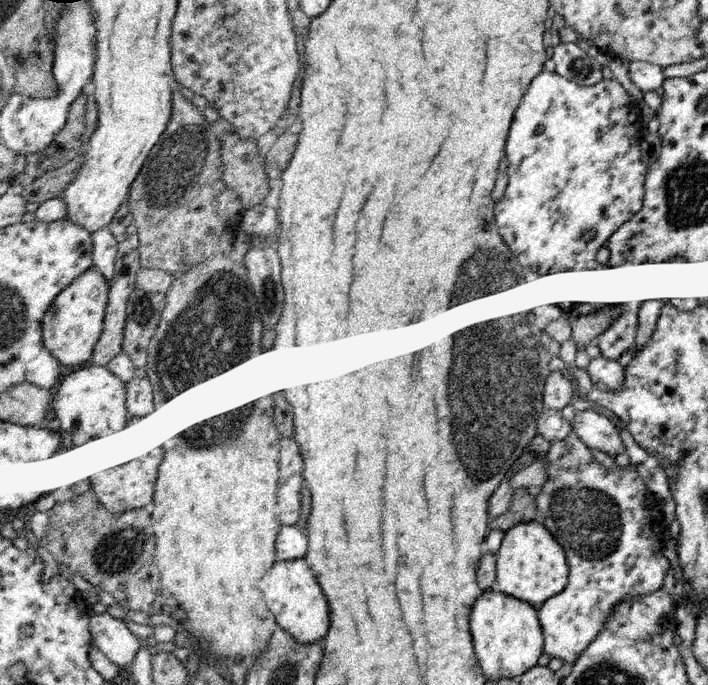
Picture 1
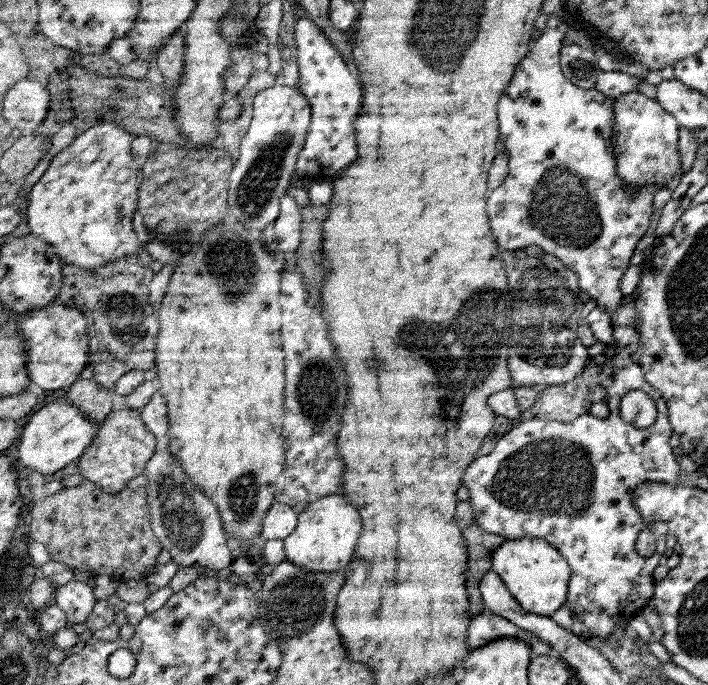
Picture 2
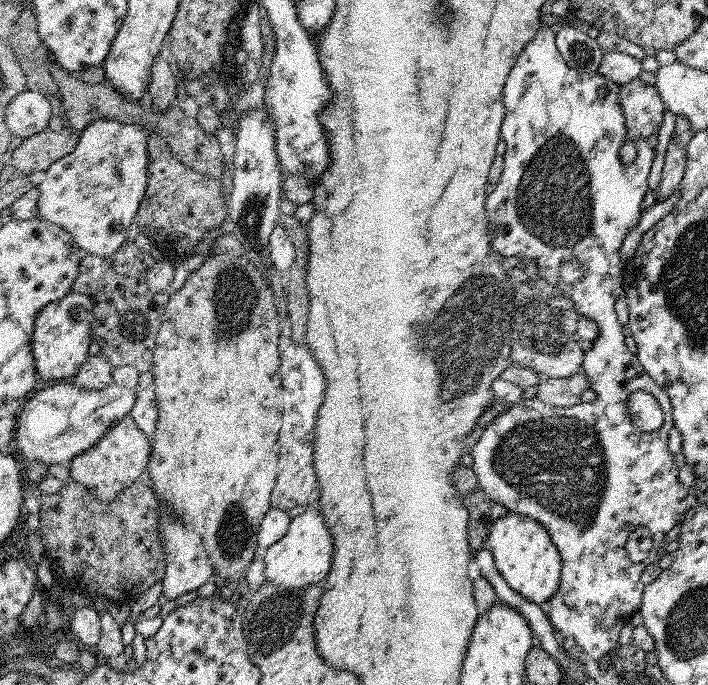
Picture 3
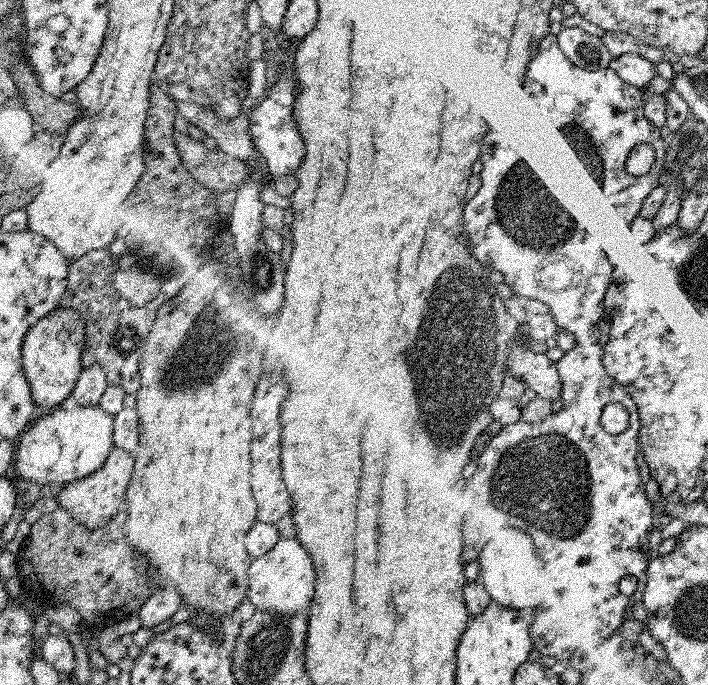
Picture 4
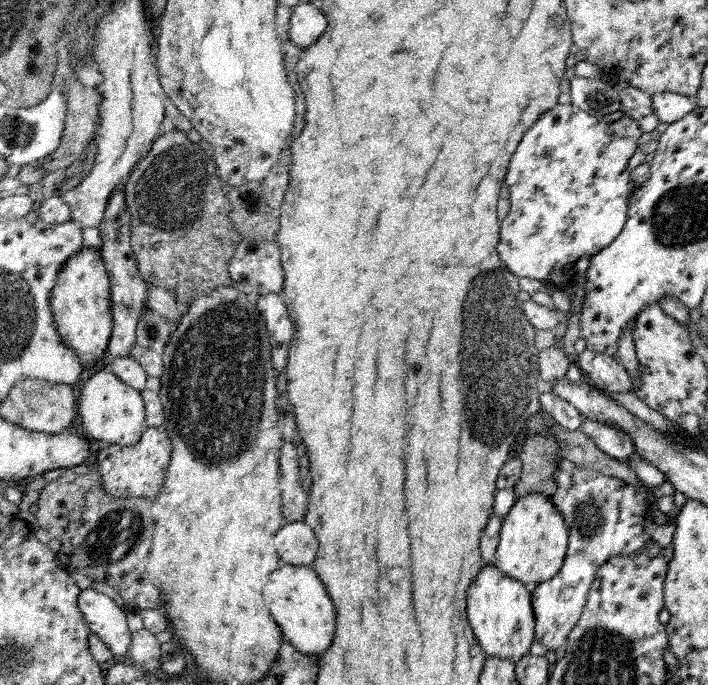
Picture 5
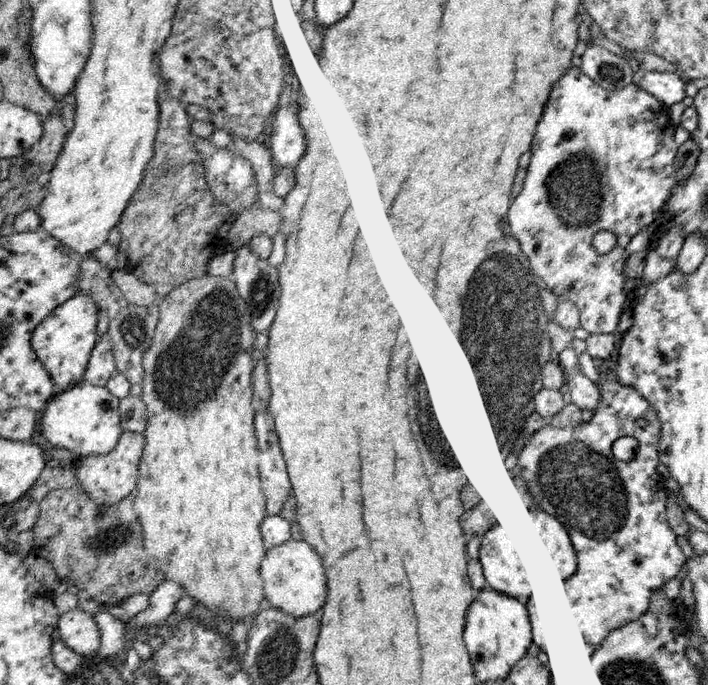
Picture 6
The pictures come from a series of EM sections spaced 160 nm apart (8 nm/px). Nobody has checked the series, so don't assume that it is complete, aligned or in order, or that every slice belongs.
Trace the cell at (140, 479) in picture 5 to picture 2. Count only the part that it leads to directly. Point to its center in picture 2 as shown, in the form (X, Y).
(124, 446)

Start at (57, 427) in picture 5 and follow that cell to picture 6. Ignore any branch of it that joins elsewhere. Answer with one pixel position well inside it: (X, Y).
(20, 424)

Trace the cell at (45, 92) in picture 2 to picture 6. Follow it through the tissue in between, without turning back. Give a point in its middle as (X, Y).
(14, 130)

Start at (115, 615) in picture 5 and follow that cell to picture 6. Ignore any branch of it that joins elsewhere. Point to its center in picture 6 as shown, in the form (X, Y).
(79, 630)

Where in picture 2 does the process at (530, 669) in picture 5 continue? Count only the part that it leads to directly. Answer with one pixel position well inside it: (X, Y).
(549, 674)

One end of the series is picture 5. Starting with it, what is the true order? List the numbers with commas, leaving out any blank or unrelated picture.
5, 1, 6, 4, 3, 2

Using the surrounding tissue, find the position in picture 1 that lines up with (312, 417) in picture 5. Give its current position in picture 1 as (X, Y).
(309, 432)

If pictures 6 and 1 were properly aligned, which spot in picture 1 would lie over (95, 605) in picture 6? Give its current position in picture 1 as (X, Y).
(116, 607)

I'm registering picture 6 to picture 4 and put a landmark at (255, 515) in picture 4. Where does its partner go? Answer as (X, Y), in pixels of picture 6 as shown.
(266, 504)

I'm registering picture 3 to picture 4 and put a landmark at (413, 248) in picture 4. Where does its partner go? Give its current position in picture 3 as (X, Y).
(435, 250)

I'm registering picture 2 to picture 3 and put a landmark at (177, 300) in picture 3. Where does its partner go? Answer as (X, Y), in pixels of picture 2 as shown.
(174, 298)

